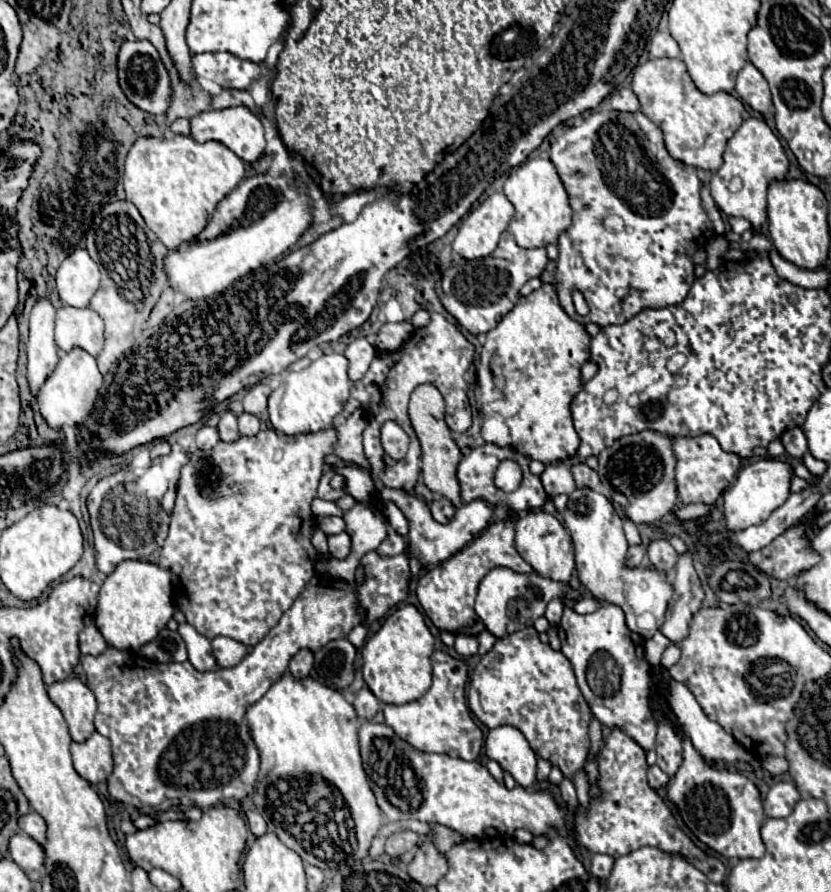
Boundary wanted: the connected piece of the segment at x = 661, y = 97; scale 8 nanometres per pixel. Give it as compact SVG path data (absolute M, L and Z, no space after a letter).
M670 57L648 59L638 65L632 75L632 91L640 101L640 111L662 129L666 149L674 159L712 173L718 171L726 139L734 135L738 123L742 123L744 105L736 97L724 91L704 95L690 79L686 65Z

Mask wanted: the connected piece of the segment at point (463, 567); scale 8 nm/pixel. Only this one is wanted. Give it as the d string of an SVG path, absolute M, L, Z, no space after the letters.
M498 521L486 527L472 543L460 549L456 555L446 559L444 563L432 567L418 579L418 601L426 615L440 631L448 631L452 635L478 635L484 629L484 623L474 613L474 599L478 591L478 583L492 567L508 567L518 573L530 573L532 567L520 557L514 547L514 523Z

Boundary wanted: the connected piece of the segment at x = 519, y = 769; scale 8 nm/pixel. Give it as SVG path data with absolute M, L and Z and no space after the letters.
M502 725L492 729L486 737L486 755L498 761L518 785L530 787L536 781L536 753L516 727Z

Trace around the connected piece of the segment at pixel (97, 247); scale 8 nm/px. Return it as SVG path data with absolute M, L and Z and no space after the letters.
M114 201L102 207L90 231L86 231L86 249L102 273L100 289L90 299L90 307L106 323L104 349L96 359L100 371L110 371L144 331L144 323L166 287L166 275L162 275L162 259L156 259L150 251L144 219L130 201Z

